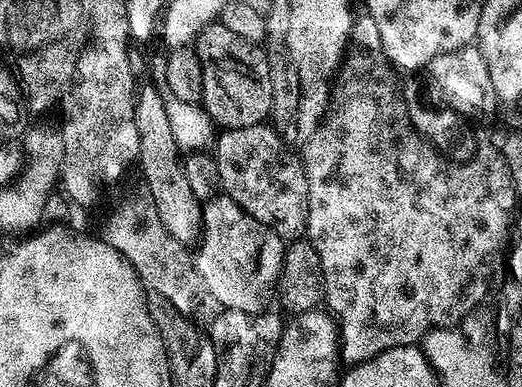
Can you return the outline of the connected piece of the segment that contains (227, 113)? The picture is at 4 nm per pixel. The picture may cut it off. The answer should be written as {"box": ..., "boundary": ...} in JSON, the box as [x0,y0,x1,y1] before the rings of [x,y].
{"box":[193,23,273,130],"boundary":[[[221,23],[208,24],[193,45],[203,65],[202,106],[216,126],[224,130],[262,125],[270,118],[273,103],[271,68],[262,48],[241,40]]]}

